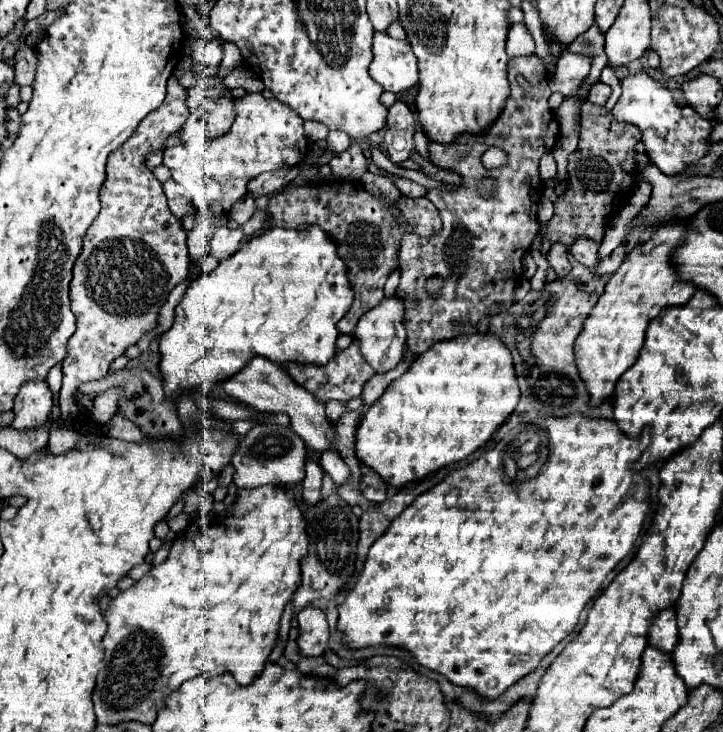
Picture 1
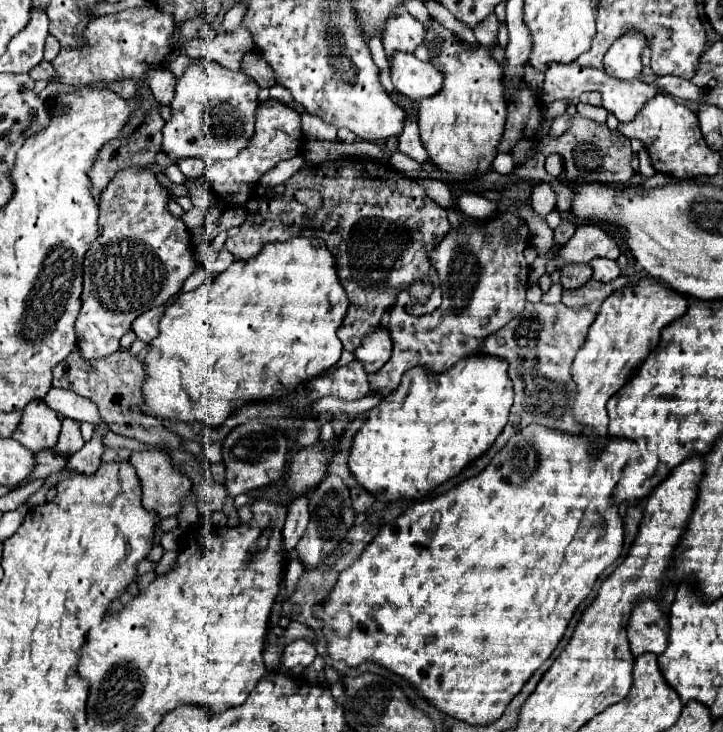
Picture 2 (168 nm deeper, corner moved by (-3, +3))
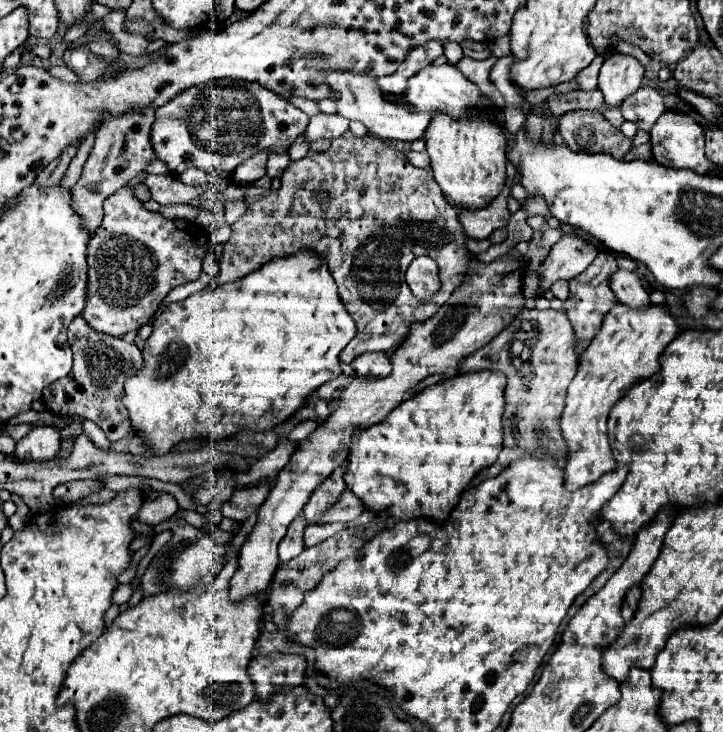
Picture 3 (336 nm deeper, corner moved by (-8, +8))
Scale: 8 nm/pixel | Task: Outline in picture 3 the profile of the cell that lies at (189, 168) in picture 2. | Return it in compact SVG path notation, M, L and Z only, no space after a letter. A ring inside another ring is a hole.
M189 168L185 174L179 176L179 180L189 186L207 186L207 174L197 168Z

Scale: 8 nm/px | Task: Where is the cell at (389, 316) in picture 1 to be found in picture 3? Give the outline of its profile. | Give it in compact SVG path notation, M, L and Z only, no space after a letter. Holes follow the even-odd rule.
M385 352L361 354L351 362L351 366L353 366L355 376L359 376L359 378L363 378L363 376L367 376L367 378L385 378L391 372L391 362L389 362Z

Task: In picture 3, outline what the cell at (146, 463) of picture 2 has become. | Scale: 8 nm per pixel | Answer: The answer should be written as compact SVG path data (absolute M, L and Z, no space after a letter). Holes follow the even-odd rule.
M159 494L157 500L147 500L147 502L141 506L141 510L139 510L139 514L137 514L137 520L139 520L141 524L157 526L157 524L161 524L163 520L169 520L177 510L179 510L179 506L177 506L177 502L175 502L173 496L169 496L169 494Z

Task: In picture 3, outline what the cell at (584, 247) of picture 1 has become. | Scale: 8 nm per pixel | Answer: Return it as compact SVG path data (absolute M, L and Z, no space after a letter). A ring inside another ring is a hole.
M619 270L613 278L611 278L611 290L617 294L619 302L625 306L631 306L635 310L651 306L649 302L649 294L643 288L639 276L635 272L629 270Z

